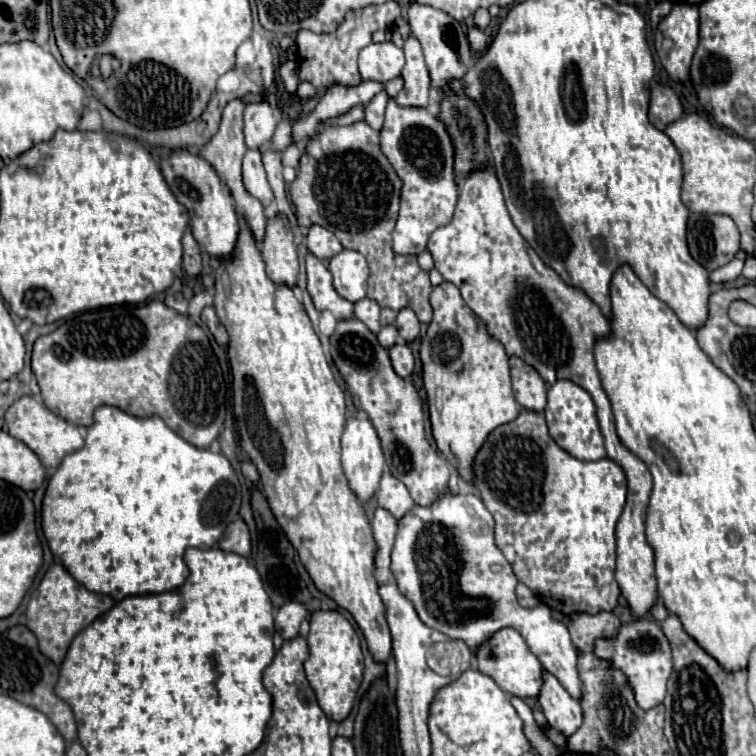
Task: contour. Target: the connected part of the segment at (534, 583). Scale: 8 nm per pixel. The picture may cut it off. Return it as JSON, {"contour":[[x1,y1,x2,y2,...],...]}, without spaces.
{"contour":[[523,410,513,422,503,424,501,428,495,428,489,434,489,440,483,444,483,448,481,448,481,452,477,454,477,460,475,460,475,488,477,488,479,496,483,498,485,506,489,508,489,512,495,518,495,544,497,544,497,548,509,560,517,580,523,582,525,586,529,586,529,590,539,598,539,602,543,602,551,610,567,614,567,616,577,614,577,612,585,612,585,614,597,614,597,612,603,612,603,610,611,612,619,604,621,588,615,580,615,526,619,522,619,516,621,516,623,506,625,506,625,496,627,496,627,480,625,480,625,474,623,474,621,466,617,466,609,458,595,460,595,462,585,462,585,460,573,458,563,448,559,448,555,444,555,440,549,436,543,414]]}

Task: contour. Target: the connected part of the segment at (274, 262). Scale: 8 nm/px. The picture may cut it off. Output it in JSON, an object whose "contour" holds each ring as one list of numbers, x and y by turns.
{"contour":[[275,216,273,220,267,222,261,254,267,266,267,276,275,284,285,284,289,288,297,284,299,262,297,262,297,250,293,244,293,232,287,224,287,218]]}

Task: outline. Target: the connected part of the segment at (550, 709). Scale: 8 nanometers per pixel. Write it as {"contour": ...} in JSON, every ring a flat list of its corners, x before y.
{"contour":[[543,670,543,686,539,692,539,704,547,722,565,736,571,736,583,722,583,710,577,700,573,700,557,678]]}

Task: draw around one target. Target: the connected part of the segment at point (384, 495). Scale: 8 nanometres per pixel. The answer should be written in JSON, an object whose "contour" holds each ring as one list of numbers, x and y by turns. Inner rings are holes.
{"contour":[[383,474,381,478,379,490,377,490,377,502,383,510,391,512,397,520,401,520,415,506,407,488,391,474]]}

